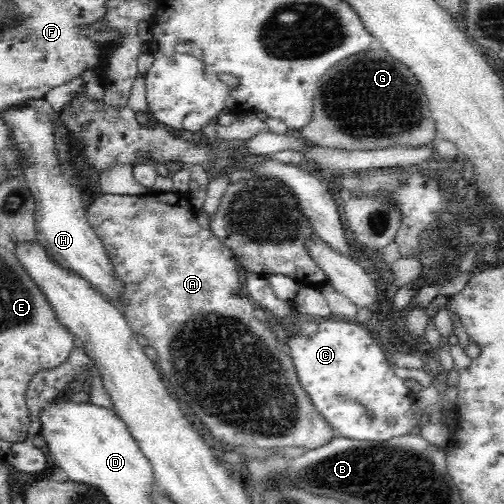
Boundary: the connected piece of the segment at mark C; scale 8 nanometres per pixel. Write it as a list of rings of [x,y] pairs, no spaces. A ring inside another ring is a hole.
[[[341,318],[328,319],[321,322],[313,336],[294,335],[285,341],[295,364],[300,383],[310,395],[314,406],[322,416],[338,430],[338,437],[344,437],[360,442],[383,442],[401,436],[417,434],[420,426],[424,426],[429,418],[423,412],[416,410],[417,397],[415,389],[410,389],[394,373],[395,365],[388,363],[379,339],[374,336],[367,326],[357,322],[349,322]],[[387,419],[396,420],[395,425],[388,425]]]

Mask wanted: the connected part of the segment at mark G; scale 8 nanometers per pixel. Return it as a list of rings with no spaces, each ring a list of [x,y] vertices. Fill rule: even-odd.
[[[376,40],[368,52],[350,56],[325,72],[312,96],[311,124],[299,135],[320,146],[374,150],[410,147],[434,152],[440,141],[429,100],[416,75],[388,56]]]

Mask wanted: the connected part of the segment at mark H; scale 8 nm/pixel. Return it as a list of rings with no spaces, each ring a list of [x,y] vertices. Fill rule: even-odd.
[[[45,98],[22,103],[5,112],[5,118],[9,120],[13,128],[15,140],[19,140],[21,148],[27,152],[33,164],[25,172],[24,179],[34,199],[36,243],[46,253],[48,261],[52,261],[58,269],[86,281],[90,289],[96,291],[106,303],[119,310],[119,314],[126,319],[126,314],[132,304],[125,282],[118,278],[114,263],[106,252],[104,243],[88,225],[79,189],[68,183],[66,176],[58,171],[56,157],[52,155],[54,112],[50,102]]]

